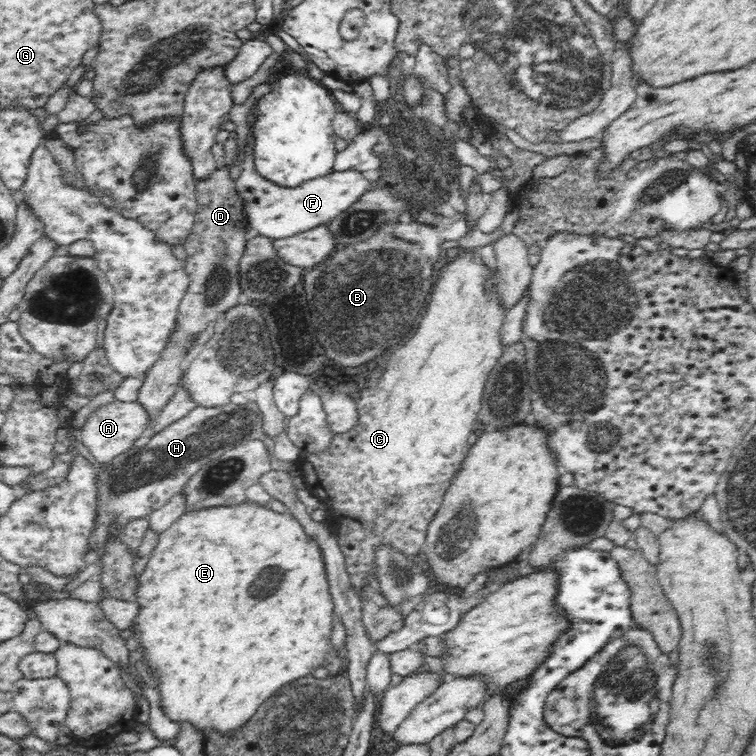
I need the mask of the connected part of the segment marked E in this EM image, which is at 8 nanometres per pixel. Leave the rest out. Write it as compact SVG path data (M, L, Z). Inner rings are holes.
M249 500L230 506L212 506L202 510L185 512L170 528L158 535L157 545L149 555L144 571L138 576L139 585L135 594L138 603L138 616L134 618L133 636L140 646L144 662L152 670L152 676L158 682L159 707L172 722L190 722L194 728L206 732L216 730L220 734L232 734L244 724L285 684L310 675L322 666L331 647L330 637L333 629L334 603L329 593L329 584L325 573L325 564L318 543L310 538L302 528L302 523L289 512L276 513L267 506L256 505Z

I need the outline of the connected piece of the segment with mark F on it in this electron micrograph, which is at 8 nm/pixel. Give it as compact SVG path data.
M249 134L248 141L241 164L241 174L235 180L235 187L245 202L243 212L245 212L247 228L251 235L258 234L278 240L306 232L310 228L329 223L335 216L350 208L362 194L375 188L375 181L372 182L362 177L362 172L357 170L342 172L333 170L326 176L306 181L296 188L283 187L258 174L253 158L254 137L251 134Z

